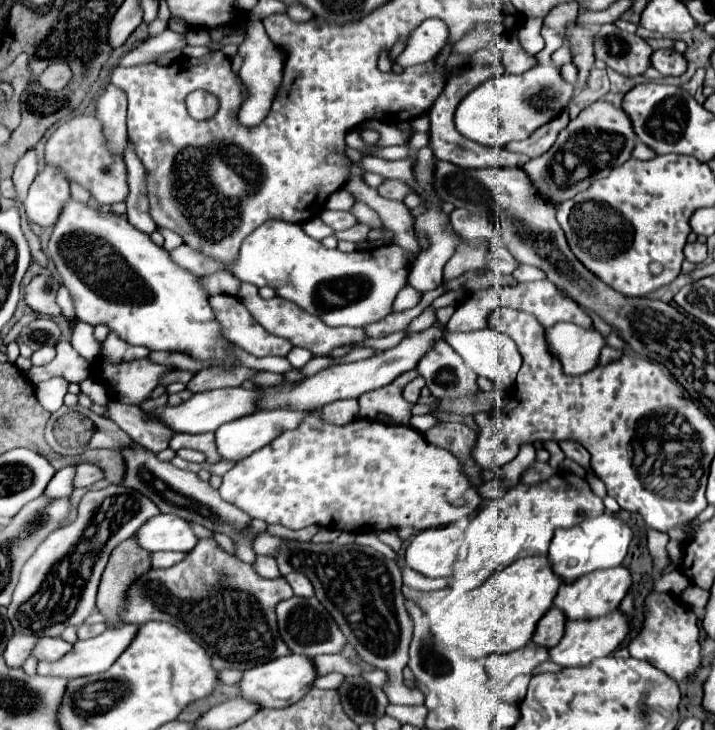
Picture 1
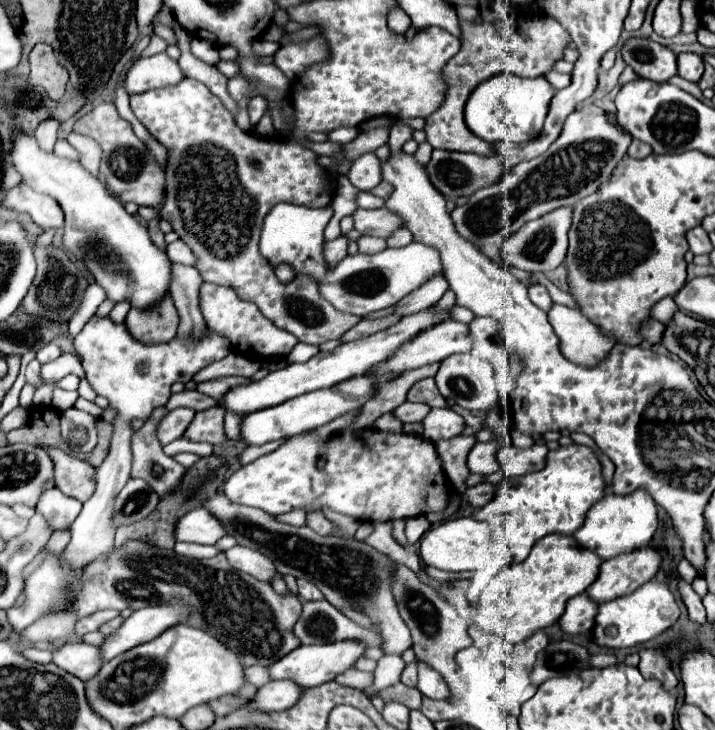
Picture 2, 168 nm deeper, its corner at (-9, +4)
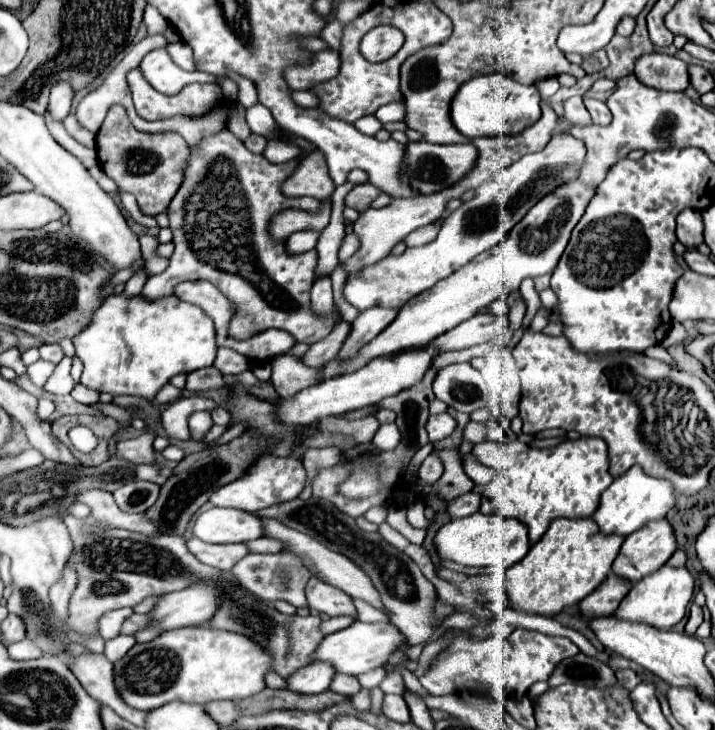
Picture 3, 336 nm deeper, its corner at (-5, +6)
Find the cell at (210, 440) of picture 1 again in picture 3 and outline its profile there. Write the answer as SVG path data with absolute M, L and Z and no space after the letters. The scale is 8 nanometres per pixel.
M194 412L188 420L188 426L190 426L190 436L192 440L200 442L204 440L204 436L208 434L208 430L212 428L212 418L210 418L210 412Z

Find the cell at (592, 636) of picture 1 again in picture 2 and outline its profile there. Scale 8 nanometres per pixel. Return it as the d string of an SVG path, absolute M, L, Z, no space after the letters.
M650 580L628 596L620 596L616 600L600 604L600 612L596 616L596 624L592 630L594 642L598 646L608 646L608 648L630 648L656 638L658 634L674 626L678 616L680 608L676 604L670 586L666 582Z

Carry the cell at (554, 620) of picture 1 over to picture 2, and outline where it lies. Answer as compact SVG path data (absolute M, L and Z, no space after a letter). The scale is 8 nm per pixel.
M580 594L568 602L566 612L558 620L558 624L566 634L584 634L592 630L596 614L598 614L598 604L590 600L590 596Z

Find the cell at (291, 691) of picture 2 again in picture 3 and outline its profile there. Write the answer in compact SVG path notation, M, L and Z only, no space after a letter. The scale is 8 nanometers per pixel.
M316 662L312 666L304 666L286 678L286 688L300 694L320 694L328 688L334 676L332 666Z

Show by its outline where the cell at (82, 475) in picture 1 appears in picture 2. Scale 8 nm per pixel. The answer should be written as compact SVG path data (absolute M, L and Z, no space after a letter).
M44 448L44 452L48 452L48 456L54 462L56 488L60 488L60 492L64 492L70 498L86 502L96 488L94 466L58 448Z

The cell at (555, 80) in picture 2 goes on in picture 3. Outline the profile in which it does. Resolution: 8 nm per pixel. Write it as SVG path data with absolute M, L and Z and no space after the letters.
M544 78L536 82L536 88L540 90L542 98L550 98L560 90L560 84L558 84L558 78Z

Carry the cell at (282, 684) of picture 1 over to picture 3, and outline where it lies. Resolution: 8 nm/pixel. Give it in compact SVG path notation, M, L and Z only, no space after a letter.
M354 622L346 630L328 634L324 638L324 642L320 642L320 646L316 646L316 654L312 654L312 662L328 662L336 672L358 676L372 668L384 666L384 662L388 662L390 652L394 652L398 648L400 640L402 640L402 634L390 624Z

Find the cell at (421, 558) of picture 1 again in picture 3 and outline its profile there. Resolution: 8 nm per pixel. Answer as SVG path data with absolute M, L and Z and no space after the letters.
M480 512L466 516L466 518L454 518L448 524L444 524L436 536L434 536L434 548L440 556L440 560L452 560L456 564L464 566L502 566L510 568L518 560L522 560L530 548L528 544L528 530L522 522L514 518L502 518L502 516L484 516Z

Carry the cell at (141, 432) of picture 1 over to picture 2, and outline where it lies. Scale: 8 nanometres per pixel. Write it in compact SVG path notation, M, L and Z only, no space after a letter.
M176 408L176 410L170 410L166 414L166 418L160 422L158 426L158 440L162 444L170 444L172 440L184 436L188 424L192 422L196 412L192 412L192 408Z

